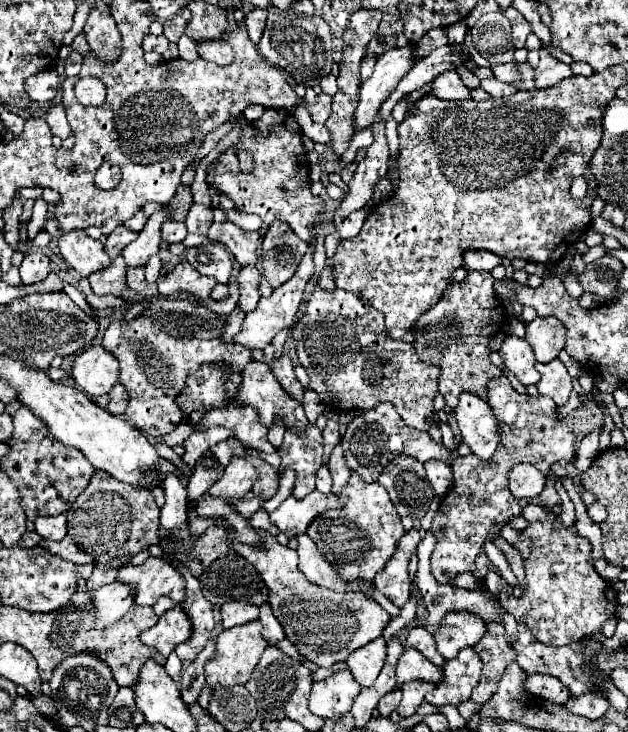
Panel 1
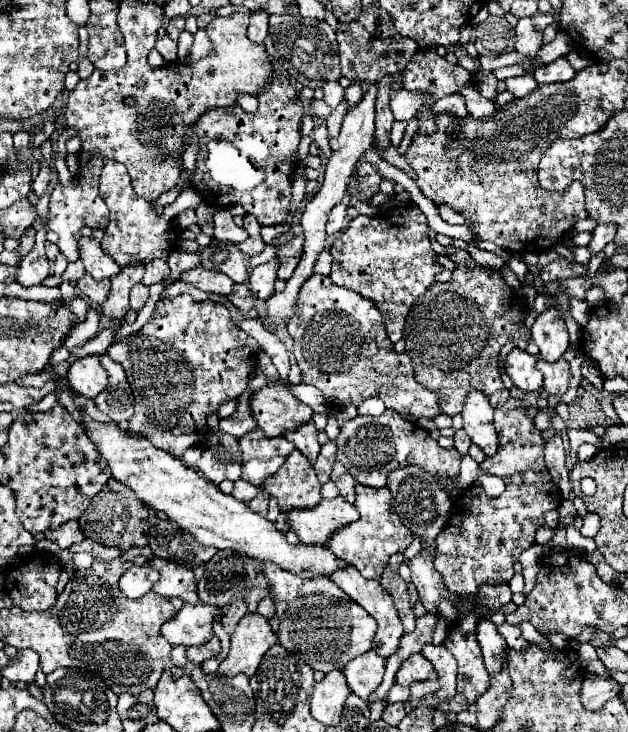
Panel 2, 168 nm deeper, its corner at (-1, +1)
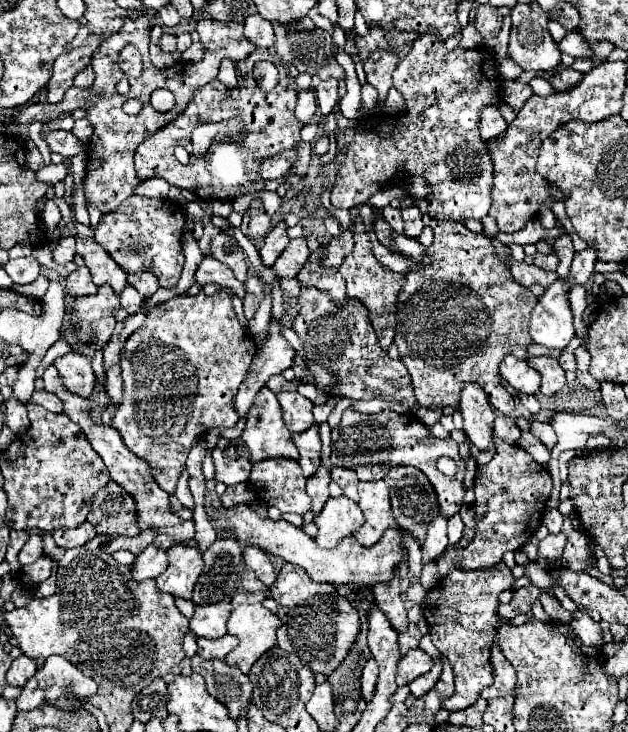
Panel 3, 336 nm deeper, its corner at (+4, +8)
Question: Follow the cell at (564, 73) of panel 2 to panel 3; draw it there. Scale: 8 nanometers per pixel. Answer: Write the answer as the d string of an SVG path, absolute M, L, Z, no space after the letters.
M567 67L567 69L561 69L561 71L553 71L553 75L547 79L555 91L561 91L561 89L569 89L571 85L577 85L581 79L581 73L575 71L573 67Z

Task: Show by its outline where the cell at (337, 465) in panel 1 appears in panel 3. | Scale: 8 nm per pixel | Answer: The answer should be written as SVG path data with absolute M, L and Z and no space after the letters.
M333 467L331 471L331 477L333 481L343 489L343 495L353 499L353 501L359 501L359 495L357 495L357 475L353 473L353 469L343 469L343 467Z

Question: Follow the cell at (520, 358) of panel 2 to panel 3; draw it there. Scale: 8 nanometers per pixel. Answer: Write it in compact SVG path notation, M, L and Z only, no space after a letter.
M511 353L505 355L505 359L499 365L499 373L511 387L515 387L521 393L533 395L539 391L541 375L533 367L529 367L525 359L517 359Z

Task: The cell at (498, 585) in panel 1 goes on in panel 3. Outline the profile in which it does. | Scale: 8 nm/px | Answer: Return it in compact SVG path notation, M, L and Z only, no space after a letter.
M497 563L495 567L481 571L461 571L451 569L425 597L423 613L429 625L431 619L431 637L433 645L445 653L455 671L455 693L443 701L447 711L461 711L473 705L479 699L479 693L493 683L491 673L491 657L489 647L493 641L493 633L499 625L497 621L497 605L499 593L511 589L513 585L511 569L505 563Z

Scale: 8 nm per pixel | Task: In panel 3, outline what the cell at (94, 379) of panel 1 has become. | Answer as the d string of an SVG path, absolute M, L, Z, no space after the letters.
M69 351L67 355L55 359L55 367L57 367L59 375L63 377L63 383L69 391L73 391L81 397L89 397L89 393L93 393L95 375L93 375L91 359L87 355Z

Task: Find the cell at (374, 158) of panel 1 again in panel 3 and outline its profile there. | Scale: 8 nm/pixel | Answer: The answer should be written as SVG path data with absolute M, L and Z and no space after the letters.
M385 49L373 51L371 57L365 61L367 83L379 91L379 101L387 99L387 91L393 85L391 73L395 71L397 63L399 63L399 59L393 53L387 53Z

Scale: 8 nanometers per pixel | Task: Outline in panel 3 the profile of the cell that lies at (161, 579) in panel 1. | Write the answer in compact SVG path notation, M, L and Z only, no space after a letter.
M173 545L167 549L167 557L169 557L169 567L155 579L157 589L171 593L173 597L191 599L197 577L203 571L201 553L195 547Z

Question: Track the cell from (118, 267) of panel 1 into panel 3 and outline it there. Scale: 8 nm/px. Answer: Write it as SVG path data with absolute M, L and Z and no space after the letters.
M77 267L67 279L65 279L65 289L69 295L95 295L97 293L97 285L93 285L91 277L89 277L89 269L87 267Z

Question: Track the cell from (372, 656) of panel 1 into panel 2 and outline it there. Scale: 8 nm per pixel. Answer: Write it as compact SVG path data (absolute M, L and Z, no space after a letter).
M374 650L350 660L350 664L346 666L344 672L350 690L368 700L368 696L380 686L382 676L384 676L384 660L382 656L378 656Z

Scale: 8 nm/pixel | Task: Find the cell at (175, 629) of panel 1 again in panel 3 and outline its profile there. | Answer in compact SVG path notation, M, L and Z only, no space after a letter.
M227 599L209 605L195 605L195 613L189 619L189 631L195 637L217 639L227 633L227 619L229 619L229 603Z

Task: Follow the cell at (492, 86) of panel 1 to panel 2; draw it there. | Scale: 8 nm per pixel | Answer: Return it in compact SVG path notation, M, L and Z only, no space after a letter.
M524 74L524 76L518 76L518 78L508 78L508 80L504 80L506 82L506 86L508 86L508 92L512 92L514 96L518 96L518 98L524 98L524 96L528 96L530 92L534 92L536 88L538 88L538 82L536 82L536 78L534 78L534 74Z

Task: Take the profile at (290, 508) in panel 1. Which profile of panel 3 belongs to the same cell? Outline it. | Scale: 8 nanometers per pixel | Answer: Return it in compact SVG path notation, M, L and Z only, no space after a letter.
M343 495L329 497L321 513L313 517L313 523L317 525L317 537L313 541L317 541L321 547L333 547L339 539L355 533L363 521L363 513L355 501Z

